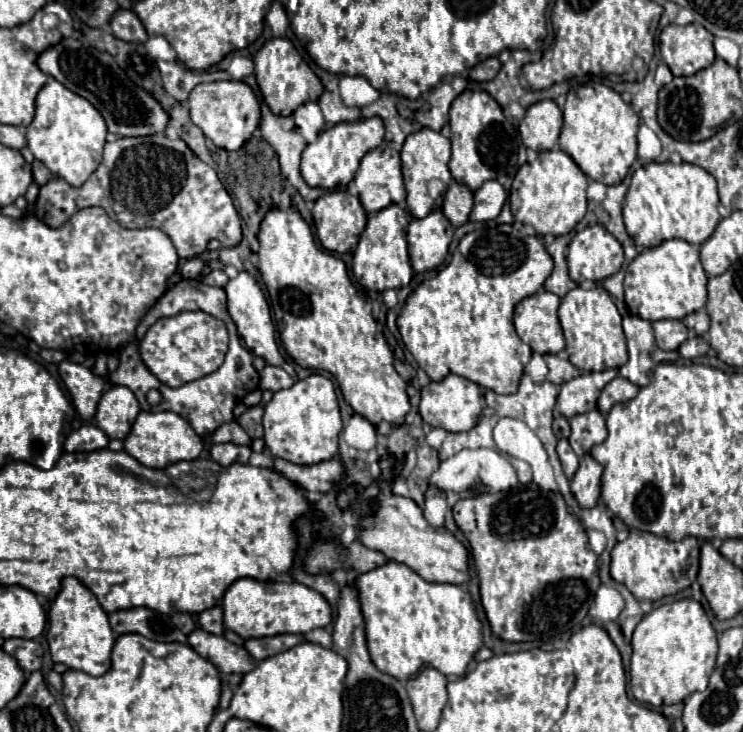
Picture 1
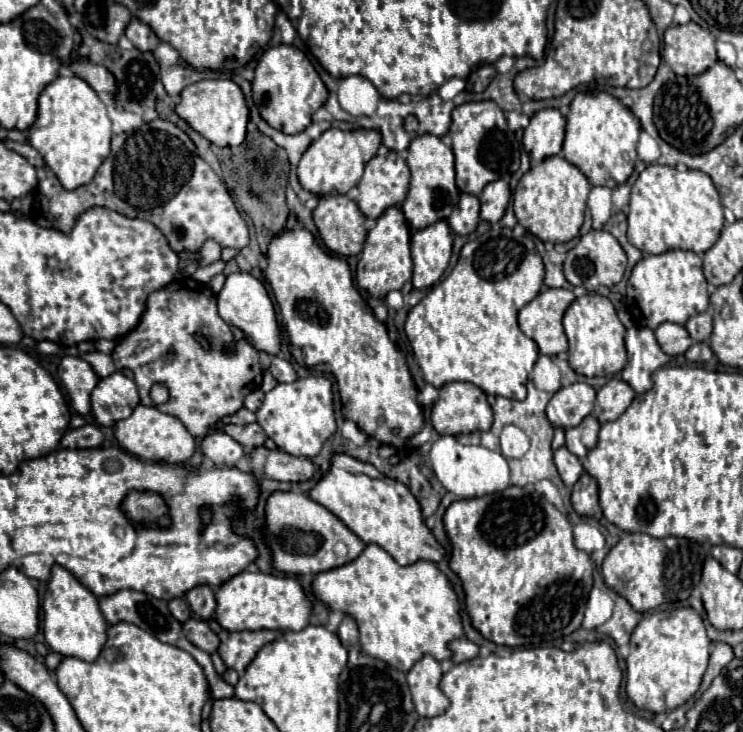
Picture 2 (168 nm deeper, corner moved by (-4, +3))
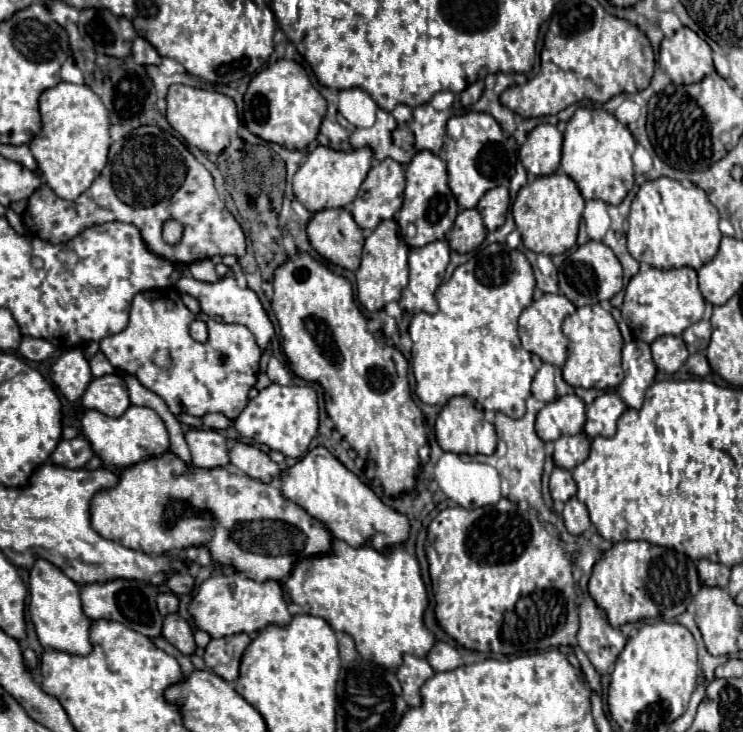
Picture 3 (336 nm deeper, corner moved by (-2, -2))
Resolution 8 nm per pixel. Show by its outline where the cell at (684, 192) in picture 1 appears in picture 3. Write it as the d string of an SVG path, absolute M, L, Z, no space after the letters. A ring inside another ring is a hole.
M659 177L641 185L627 217L627 249L633 259L655 269L701 269L701 265L715 257L719 243L719 213L703 189L695 185L683 187L669 177Z

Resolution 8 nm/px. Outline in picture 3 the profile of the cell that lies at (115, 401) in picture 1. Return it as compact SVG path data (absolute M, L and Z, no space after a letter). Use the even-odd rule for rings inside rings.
M103 375L93 379L81 395L81 405L85 409L97 409L107 417L121 417L131 405L127 385L119 375Z

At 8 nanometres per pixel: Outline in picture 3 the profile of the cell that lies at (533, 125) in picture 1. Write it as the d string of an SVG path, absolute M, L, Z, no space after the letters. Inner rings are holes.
M537 125L519 149L525 171L535 177L555 173L561 161L562 143L563 134L555 125Z

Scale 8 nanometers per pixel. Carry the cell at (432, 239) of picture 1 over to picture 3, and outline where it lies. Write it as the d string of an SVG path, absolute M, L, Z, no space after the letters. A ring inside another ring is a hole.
M435 241L409 251L409 285L403 289L399 307L407 313L437 313L435 291L449 263L447 241Z

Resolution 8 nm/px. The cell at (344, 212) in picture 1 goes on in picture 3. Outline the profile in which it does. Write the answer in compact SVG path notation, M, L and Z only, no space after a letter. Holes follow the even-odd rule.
M325 209L313 215L307 225L311 247L329 263L355 271L361 263L363 231L347 209Z

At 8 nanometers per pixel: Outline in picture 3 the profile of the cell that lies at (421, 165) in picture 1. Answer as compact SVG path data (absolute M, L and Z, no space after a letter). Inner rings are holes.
M419 151L413 157L413 161L407 165L405 181L407 181L405 199L403 199L403 207L397 215L397 223L399 223L399 231L401 231L403 241L409 247L421 247L421 245L429 245L429 241L445 239L445 235L453 227L453 221L459 213L459 205L447 185L445 161L431 151ZM409 223L413 223L417 229L417 233L413 237L407 237Z

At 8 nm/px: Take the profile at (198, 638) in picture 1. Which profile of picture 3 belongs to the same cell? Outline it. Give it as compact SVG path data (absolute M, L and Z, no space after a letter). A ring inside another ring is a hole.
M169 613L163 617L163 629L161 637L167 639L171 645L175 645L181 653L191 655L195 651L195 641L193 641L193 629L187 625L183 617L177 613Z

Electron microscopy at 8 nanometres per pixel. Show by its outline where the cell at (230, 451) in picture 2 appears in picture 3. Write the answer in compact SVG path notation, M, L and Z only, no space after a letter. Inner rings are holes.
M189 429L185 433L191 459L197 467L225 467L229 465L229 443L213 429Z

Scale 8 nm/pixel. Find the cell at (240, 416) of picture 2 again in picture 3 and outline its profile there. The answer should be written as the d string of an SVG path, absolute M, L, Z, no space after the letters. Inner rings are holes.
M207 413L205 417L201 417L203 421L203 427L209 427L209 429L225 429L229 425L229 419L221 413Z

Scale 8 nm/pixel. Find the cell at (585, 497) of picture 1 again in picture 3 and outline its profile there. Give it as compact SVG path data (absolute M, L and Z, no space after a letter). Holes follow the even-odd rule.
M573 497L565 503L565 509L563 509L561 517L563 517L565 527L571 535L583 535L591 527L587 507L581 501L577 501L577 497Z

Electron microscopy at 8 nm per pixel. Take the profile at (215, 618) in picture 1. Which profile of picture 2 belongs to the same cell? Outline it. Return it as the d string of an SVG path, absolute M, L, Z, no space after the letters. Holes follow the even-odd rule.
M197 586L191 592L187 592L187 602L191 606L191 610L203 618L203 620L211 620L217 600L215 600L215 592L211 590L211 586Z

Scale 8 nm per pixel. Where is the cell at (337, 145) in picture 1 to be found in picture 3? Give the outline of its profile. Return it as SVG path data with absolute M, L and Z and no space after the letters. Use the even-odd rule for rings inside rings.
M319 145L301 165L301 169L295 173L293 193L297 201L309 209L309 213L317 213L321 209L347 207L357 197L359 187L371 167L371 161L373 161L373 153L367 147L351 153L343 153L343 151L333 151L329 147Z

